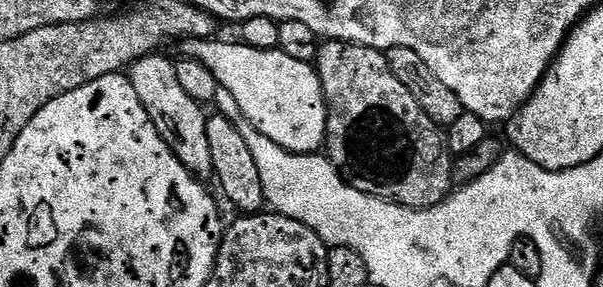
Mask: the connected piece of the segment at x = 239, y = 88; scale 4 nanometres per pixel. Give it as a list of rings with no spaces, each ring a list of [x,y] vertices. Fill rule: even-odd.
[[[220,38],[183,40],[179,54],[196,59],[210,69],[220,85],[233,94],[243,116],[263,136],[290,152],[319,152],[327,138],[328,110],[315,66],[289,57],[279,48],[254,49],[242,41],[227,43]]]

